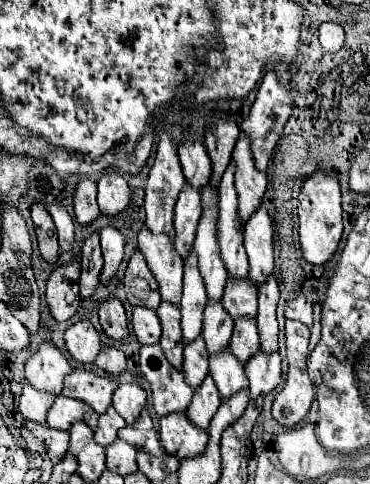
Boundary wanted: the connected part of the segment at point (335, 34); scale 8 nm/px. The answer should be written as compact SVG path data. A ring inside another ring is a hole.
M322 23L320 43L324 51L338 51L344 45L344 29L338 23Z

